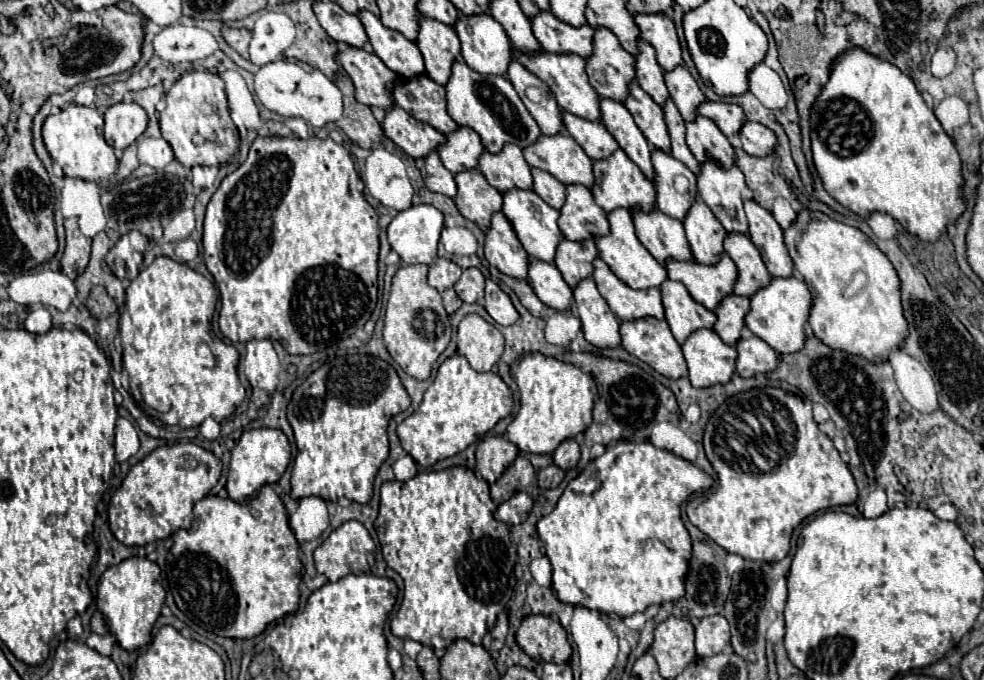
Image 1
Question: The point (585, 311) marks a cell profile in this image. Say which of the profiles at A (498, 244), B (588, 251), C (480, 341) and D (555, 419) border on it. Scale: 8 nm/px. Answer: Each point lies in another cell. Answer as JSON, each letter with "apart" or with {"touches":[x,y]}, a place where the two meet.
{"A":"apart","B":{"touches":[582,280]},"C":"apart","D":"apart"}

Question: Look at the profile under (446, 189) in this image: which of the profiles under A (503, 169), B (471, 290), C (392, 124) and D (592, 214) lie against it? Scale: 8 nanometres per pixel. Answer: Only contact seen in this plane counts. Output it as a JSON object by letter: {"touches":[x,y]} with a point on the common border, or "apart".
{"A":"apart","B":"apart","C":{"touches":[428,154]},"D":"apart"}

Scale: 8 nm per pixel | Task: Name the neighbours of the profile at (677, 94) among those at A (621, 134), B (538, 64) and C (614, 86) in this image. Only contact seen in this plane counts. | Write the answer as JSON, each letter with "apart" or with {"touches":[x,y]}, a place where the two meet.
{"A":"apart","B":"apart","C":"apart"}

